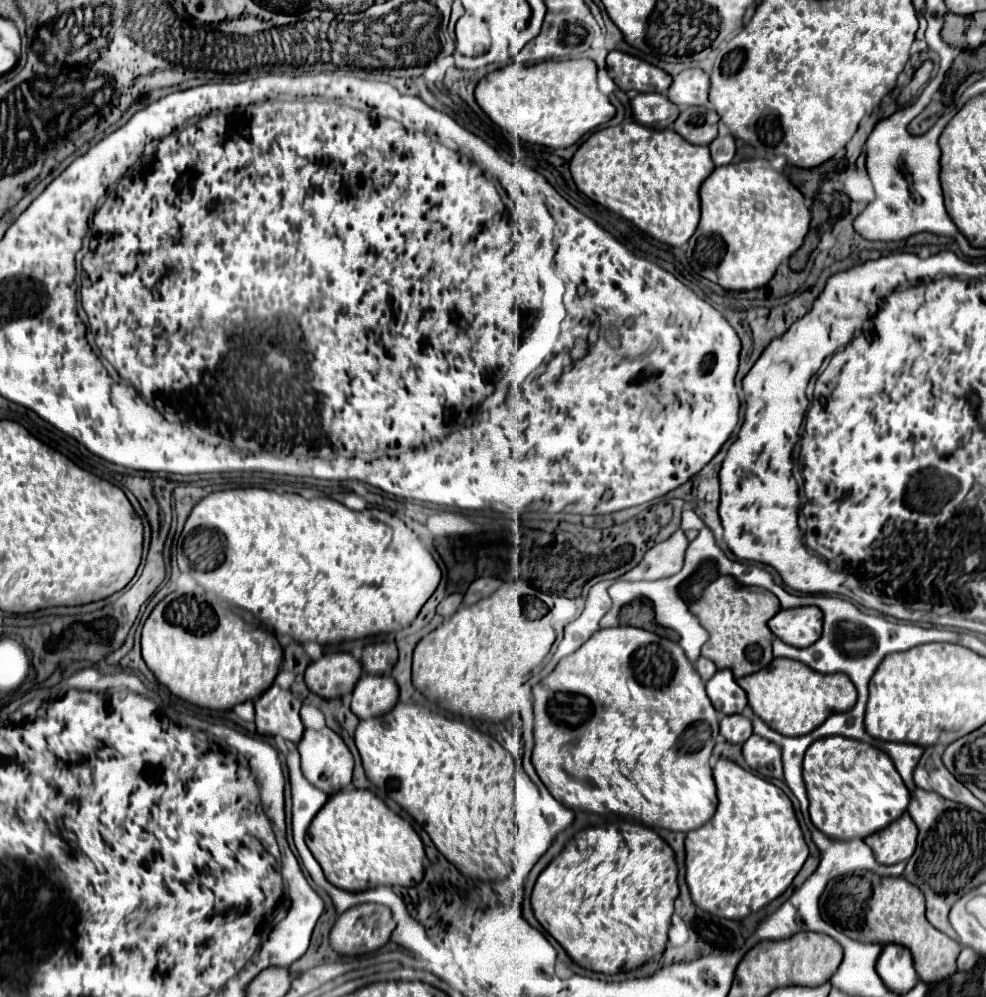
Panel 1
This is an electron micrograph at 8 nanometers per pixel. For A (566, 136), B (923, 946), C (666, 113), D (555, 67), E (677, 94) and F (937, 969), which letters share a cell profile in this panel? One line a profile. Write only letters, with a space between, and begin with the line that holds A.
A D
B F
C
E

